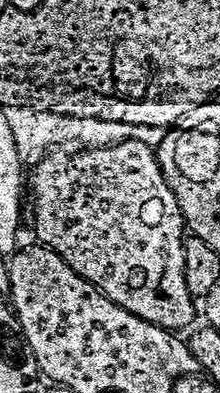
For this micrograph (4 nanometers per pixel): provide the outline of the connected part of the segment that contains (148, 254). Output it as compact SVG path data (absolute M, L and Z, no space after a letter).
M124 139L122 141L114 142L110 145L101 145L98 147L83 147L78 151L80 153L59 153L63 151L55 151L52 157L43 157L39 162L35 165L35 170L30 170L29 173L29 193L35 196L35 233L40 242L46 245L48 249L51 249L55 253L60 253L60 255L69 262L72 267L77 270L83 278L89 283L93 283L97 286L101 292L105 294L113 303L117 303L121 307L125 307L125 311L129 311L133 315L137 315L141 319L145 319L149 323L153 323L154 325L159 325L161 328L166 329L168 331L183 331L179 329L183 329L187 324L190 323L191 320L195 317L195 305L197 305L196 298L192 297L191 292L189 291L189 287L187 286L187 247L185 244L185 218L183 216L183 208L179 205L179 200L177 199L177 195L172 191L171 186L167 184L167 179L164 176L163 168L159 165L159 158L157 156L156 150L154 148L151 149L146 145L145 142L139 141L140 139Z

